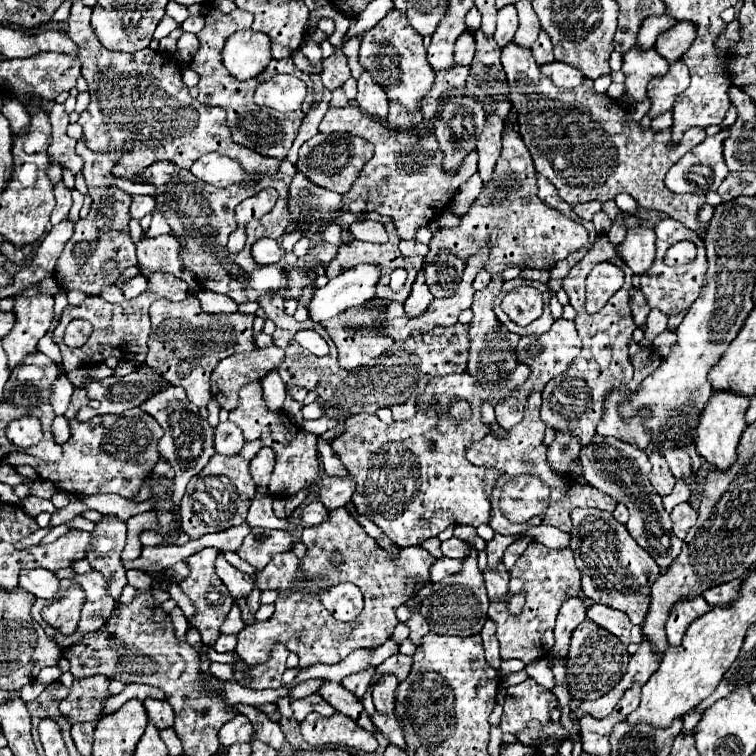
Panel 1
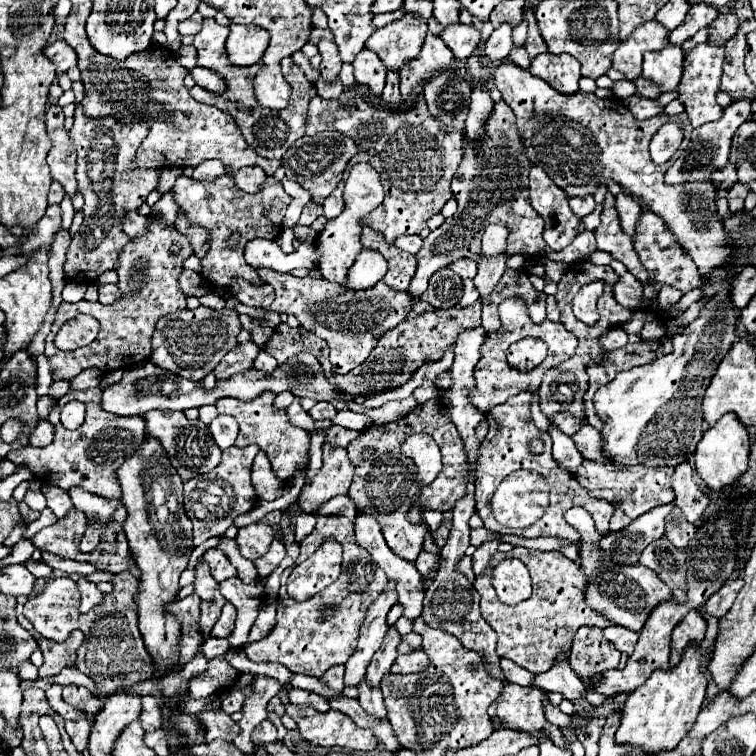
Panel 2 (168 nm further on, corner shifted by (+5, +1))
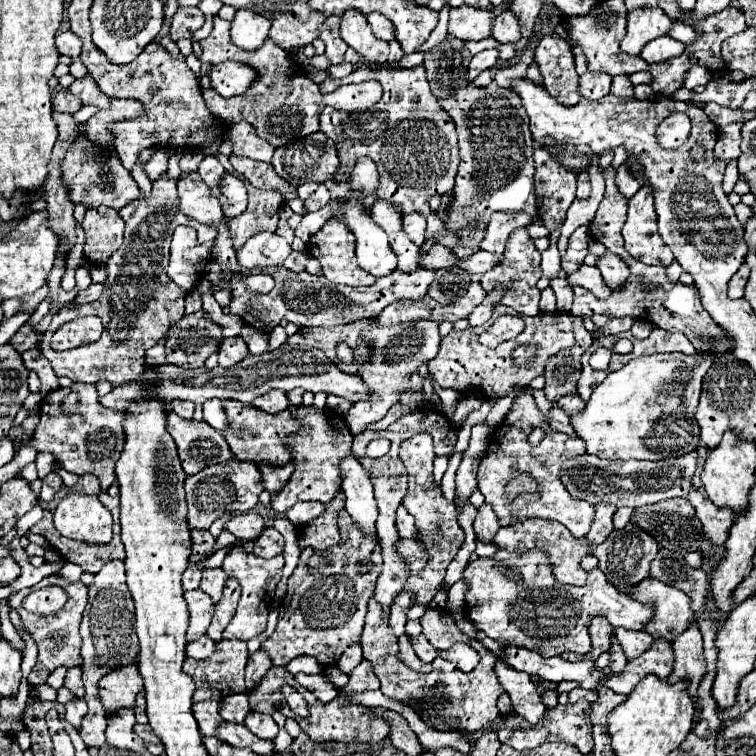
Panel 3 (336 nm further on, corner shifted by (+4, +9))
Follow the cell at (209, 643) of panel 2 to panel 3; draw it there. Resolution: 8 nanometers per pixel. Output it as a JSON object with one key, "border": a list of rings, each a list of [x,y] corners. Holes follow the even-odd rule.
{"border":[[[202,636],[200,640],[186,644],[186,656],[188,658],[204,660],[204,658],[210,658],[214,654],[214,650],[216,650],[216,642],[210,636]]]}

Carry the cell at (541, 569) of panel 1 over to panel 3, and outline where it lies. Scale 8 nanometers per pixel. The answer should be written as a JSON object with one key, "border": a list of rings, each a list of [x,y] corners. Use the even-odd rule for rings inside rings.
{"border":[[[498,550],[492,558],[478,558],[478,560],[470,562],[470,564],[466,566],[466,570],[464,570],[464,578],[466,578],[466,582],[470,584],[470,590],[466,592],[466,612],[468,612],[470,620],[472,620],[474,624],[478,624],[478,628],[480,628],[486,636],[490,636],[492,640],[496,640],[500,646],[522,646],[522,648],[536,650],[536,652],[540,652],[542,656],[560,656],[560,654],[564,654],[564,652],[568,652],[568,650],[570,650],[570,652],[578,652],[578,654],[588,654],[588,652],[590,652],[588,624],[590,624],[590,620],[592,620],[594,616],[606,616],[606,618],[608,618],[608,622],[610,622],[614,628],[622,626],[622,628],[626,628],[626,630],[644,630],[644,624],[650,620],[650,614],[652,614],[650,606],[642,606],[642,604],[638,604],[638,602],[634,602],[634,600],[626,598],[624,594],[618,594],[618,590],[616,590],[612,584],[608,584],[606,576],[602,574],[602,570],[600,570],[600,568],[594,568],[594,570],[590,570],[590,572],[588,572],[588,582],[586,582],[584,586],[558,584],[558,580],[554,578],[554,572],[552,572],[552,564],[548,562],[546,552],[542,552],[542,550],[528,550],[526,554],[516,554],[516,552],[508,552],[508,550]],[[496,562],[504,562],[504,564],[512,566],[514,570],[518,570],[518,572],[522,574],[522,580],[524,580],[524,582],[522,582],[522,584],[516,584],[510,576],[504,576],[504,574],[500,574],[498,570],[494,570],[494,564],[496,564]]]}

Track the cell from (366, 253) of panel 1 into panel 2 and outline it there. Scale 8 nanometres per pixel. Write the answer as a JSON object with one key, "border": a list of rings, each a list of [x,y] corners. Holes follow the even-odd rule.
{"border":[[[373,242],[371,246],[379,252],[383,252],[383,256],[389,262],[389,272],[385,274],[385,282],[395,290],[407,290],[409,282],[415,274],[415,268],[417,268],[415,256],[409,252],[403,252],[387,242]]]}

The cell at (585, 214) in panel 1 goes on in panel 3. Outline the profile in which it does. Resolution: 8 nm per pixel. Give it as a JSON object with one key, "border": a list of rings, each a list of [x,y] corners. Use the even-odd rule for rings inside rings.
{"border":[[[578,174],[578,190],[576,190],[576,198],[590,198],[590,180],[588,174]]]}

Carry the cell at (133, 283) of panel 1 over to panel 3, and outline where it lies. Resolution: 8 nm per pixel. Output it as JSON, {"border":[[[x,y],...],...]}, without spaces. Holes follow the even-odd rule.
{"border":[[[90,284],[90,288],[86,288],[84,292],[80,292],[80,294],[74,298],[74,302],[78,302],[78,304],[94,302],[102,292],[104,292],[104,284]]]}

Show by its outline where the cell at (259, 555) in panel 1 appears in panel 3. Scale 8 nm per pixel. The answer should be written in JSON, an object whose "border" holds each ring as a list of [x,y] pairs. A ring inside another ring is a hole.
{"border":[[[246,512],[246,514],[238,514],[238,516],[232,516],[230,522],[226,522],[226,530],[230,530],[240,542],[246,542],[246,540],[256,540],[258,534],[262,534],[264,530],[264,518],[260,514],[254,514],[254,512]]]}

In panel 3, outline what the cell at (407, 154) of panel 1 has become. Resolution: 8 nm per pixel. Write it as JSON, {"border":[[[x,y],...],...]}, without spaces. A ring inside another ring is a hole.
{"border":[[[360,66],[344,80],[326,80],[326,84],[330,84],[330,88],[338,88],[340,84],[354,84],[370,78],[376,78],[384,88],[384,94],[380,102],[374,104],[374,108],[364,112],[340,112],[326,106],[320,112],[320,130],[328,138],[334,138],[340,156],[340,166],[334,174],[334,182],[330,180],[325,183],[330,198],[340,201],[353,198],[353,191],[348,185],[350,174],[360,156],[370,156],[378,166],[382,186],[376,196],[361,193],[355,196],[367,212],[370,213],[372,204],[382,198],[388,204],[398,206],[402,216],[412,212],[430,216],[432,210],[428,206],[428,198],[442,196],[454,188],[454,176],[460,162],[454,120],[432,96],[424,66],[398,70],[374,70],[372,66]]]}

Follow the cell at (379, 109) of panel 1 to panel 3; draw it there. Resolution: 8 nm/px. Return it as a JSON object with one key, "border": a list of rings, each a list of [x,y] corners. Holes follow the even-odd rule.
{"border":[[[346,10],[346,14],[342,16],[340,34],[342,34],[342,40],[362,56],[364,64],[370,64],[370,66],[386,64],[388,44],[378,40],[372,34],[368,20],[356,10]]]}

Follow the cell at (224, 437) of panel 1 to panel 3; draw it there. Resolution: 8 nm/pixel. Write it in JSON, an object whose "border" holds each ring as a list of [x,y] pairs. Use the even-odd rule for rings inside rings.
{"border":[[[220,400],[204,402],[204,420],[206,420],[212,428],[216,428],[218,432],[222,432],[224,428],[228,428],[228,424],[230,424],[230,420],[228,420],[228,416],[226,416]]]}

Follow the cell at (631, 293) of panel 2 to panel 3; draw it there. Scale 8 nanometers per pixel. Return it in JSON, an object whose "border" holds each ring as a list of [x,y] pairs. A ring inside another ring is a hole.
{"border":[[[606,252],[604,256],[598,258],[598,268],[602,272],[602,278],[604,282],[612,288],[612,290],[618,290],[624,286],[626,278],[630,276],[630,268],[622,262],[622,258],[618,258],[616,254],[610,254]]]}

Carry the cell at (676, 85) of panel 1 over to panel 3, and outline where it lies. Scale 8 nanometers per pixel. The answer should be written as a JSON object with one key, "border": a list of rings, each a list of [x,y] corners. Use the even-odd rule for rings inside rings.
{"border":[[[662,36],[662,38],[656,38],[652,42],[648,42],[642,50],[642,60],[646,60],[648,64],[658,64],[658,62],[666,62],[674,56],[680,56],[684,52],[684,44],[670,38],[670,36]]]}

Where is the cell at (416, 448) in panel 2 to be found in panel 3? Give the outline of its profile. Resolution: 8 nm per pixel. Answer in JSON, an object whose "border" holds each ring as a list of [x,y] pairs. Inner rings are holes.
{"border":[[[420,432],[420,434],[404,440],[400,444],[400,460],[404,462],[404,466],[408,470],[408,494],[404,496],[402,504],[414,517],[416,528],[420,532],[420,540],[428,548],[428,564],[416,576],[406,580],[404,590],[414,592],[414,596],[416,596],[414,602],[416,604],[428,606],[430,600],[434,598],[434,594],[438,592],[440,582],[444,580],[448,564],[454,560],[454,556],[456,556],[456,552],[458,552],[458,548],[460,548],[460,544],[464,540],[464,532],[462,532],[460,524],[458,524],[456,504],[446,502],[442,492],[434,484],[434,476],[432,476],[432,462],[434,462],[432,436],[428,432]],[[434,496],[440,496],[440,498],[434,498]]]}

